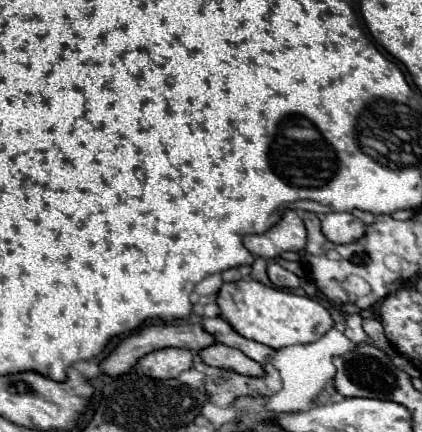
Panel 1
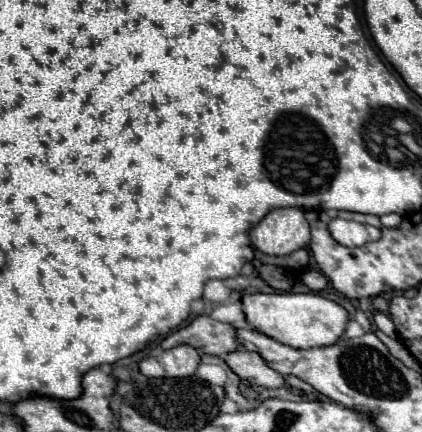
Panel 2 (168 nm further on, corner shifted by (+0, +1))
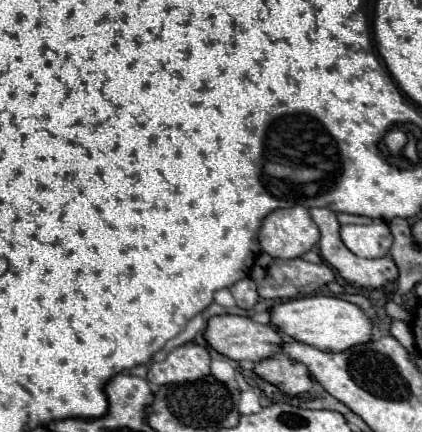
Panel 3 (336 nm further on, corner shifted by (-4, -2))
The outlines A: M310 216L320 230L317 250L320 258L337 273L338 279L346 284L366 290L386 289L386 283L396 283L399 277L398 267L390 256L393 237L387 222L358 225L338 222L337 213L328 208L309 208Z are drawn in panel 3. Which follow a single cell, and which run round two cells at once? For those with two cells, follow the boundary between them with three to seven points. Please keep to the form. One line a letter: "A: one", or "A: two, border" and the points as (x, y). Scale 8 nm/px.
A: two, border (341, 225), (338, 230), (341, 241), (355, 254), (368, 258), (389, 254)

